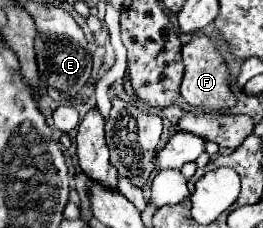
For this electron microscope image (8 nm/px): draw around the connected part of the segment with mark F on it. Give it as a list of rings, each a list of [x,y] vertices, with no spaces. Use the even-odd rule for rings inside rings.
[[[195,34],[193,40],[183,46],[183,64],[185,64],[185,78],[181,84],[181,96],[193,108],[219,110],[219,108],[229,108],[235,104],[235,98],[229,90],[229,70],[223,64],[223,58],[217,52],[215,44],[209,40],[209,36]]]

